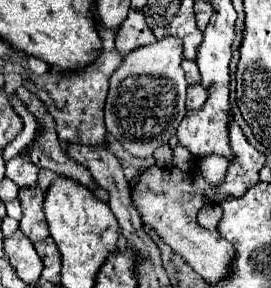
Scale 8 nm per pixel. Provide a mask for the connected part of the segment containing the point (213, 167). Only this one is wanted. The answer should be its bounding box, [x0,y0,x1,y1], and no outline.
[196,156,228,186]

